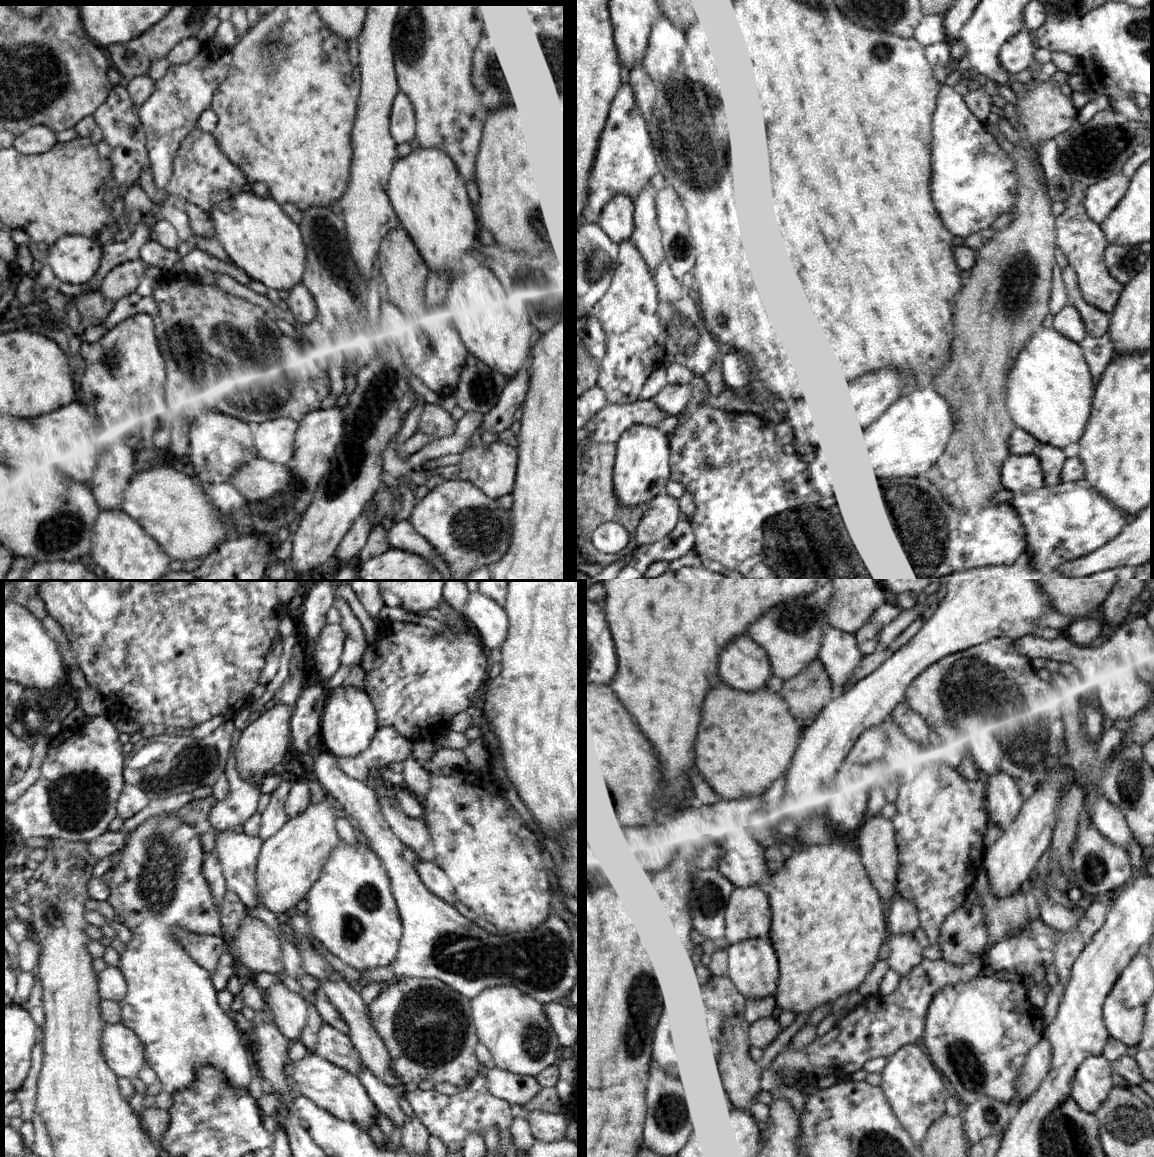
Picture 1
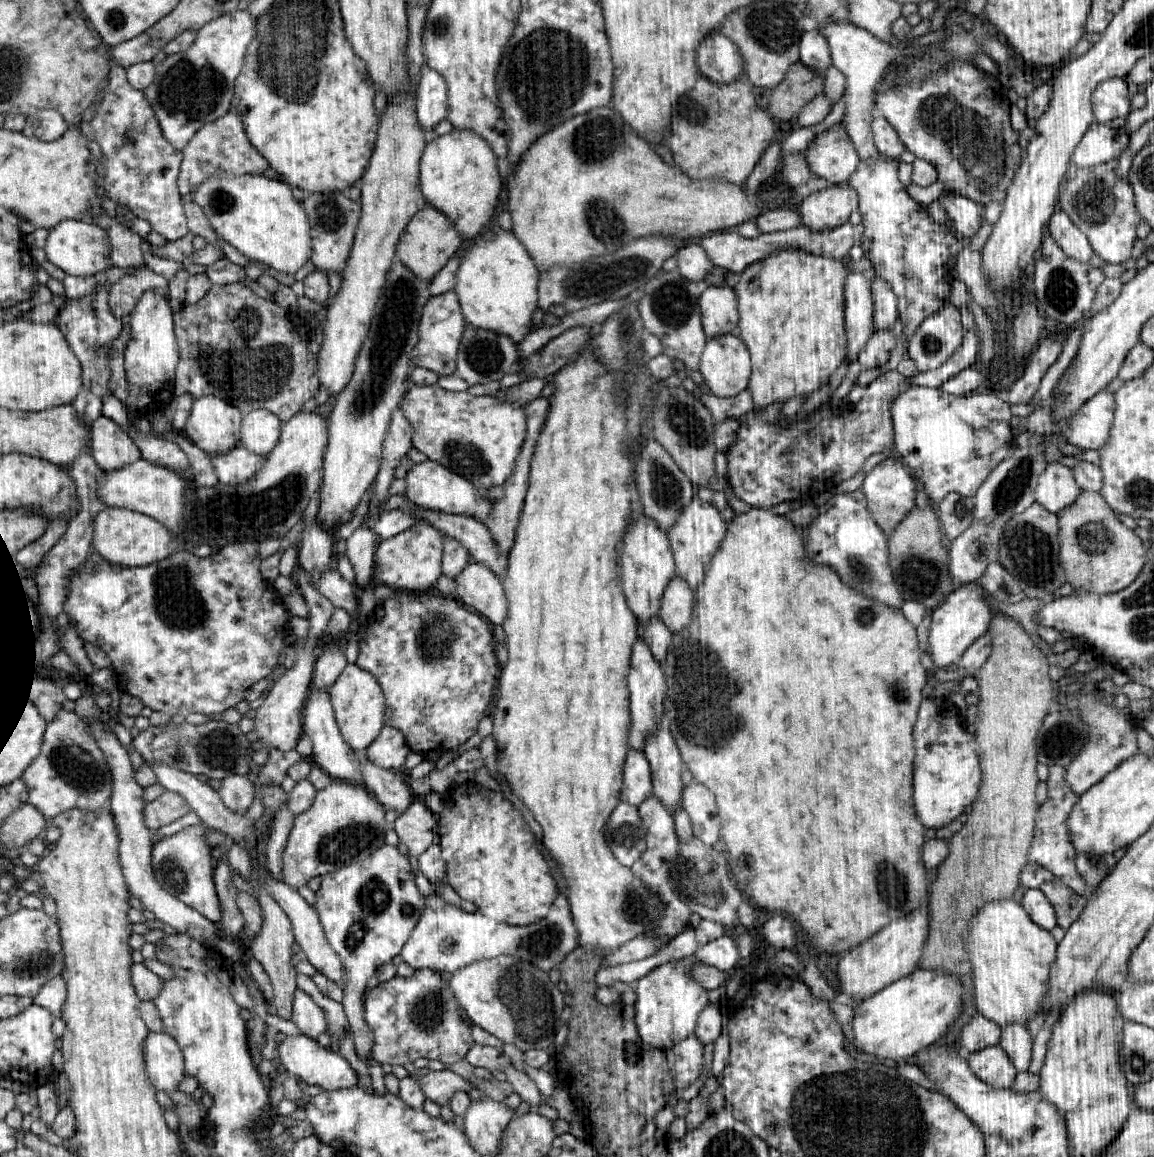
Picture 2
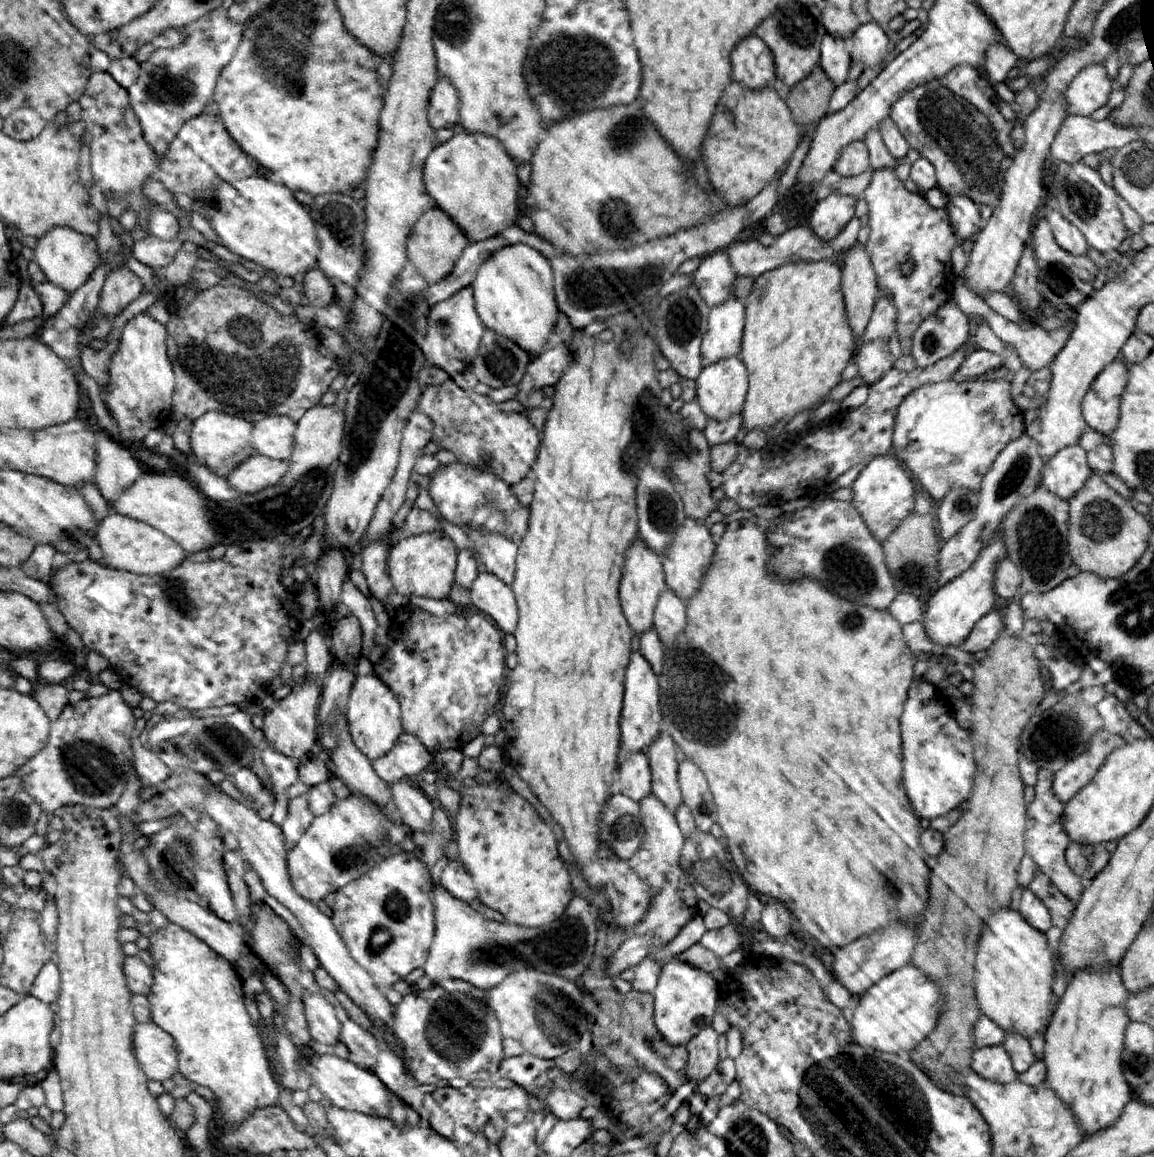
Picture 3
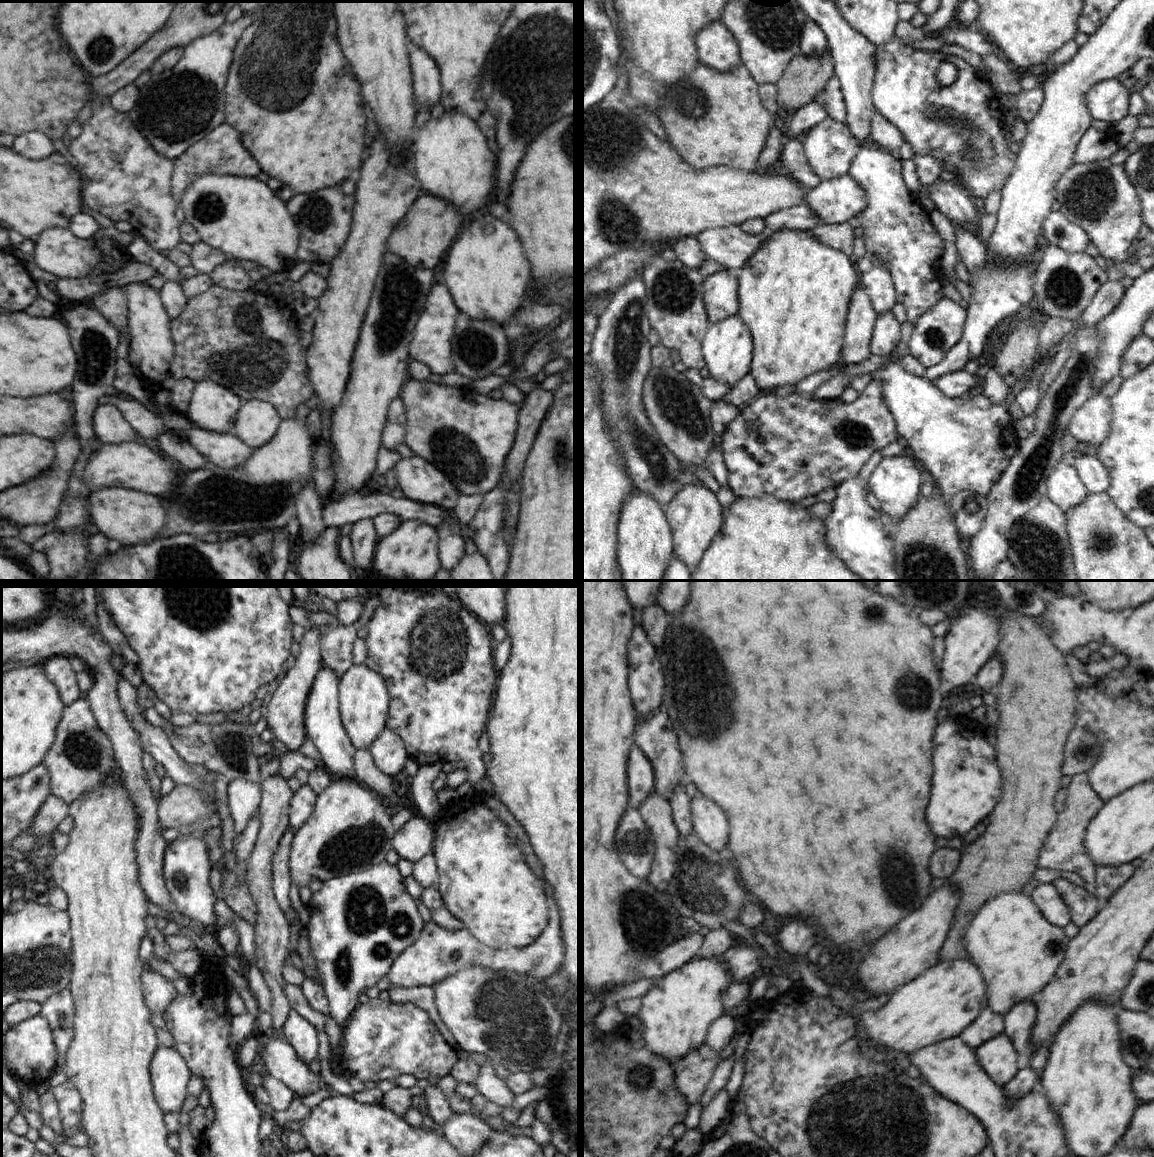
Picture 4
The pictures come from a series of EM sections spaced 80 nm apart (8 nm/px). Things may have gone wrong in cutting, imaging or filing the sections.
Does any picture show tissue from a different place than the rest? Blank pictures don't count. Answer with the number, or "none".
none

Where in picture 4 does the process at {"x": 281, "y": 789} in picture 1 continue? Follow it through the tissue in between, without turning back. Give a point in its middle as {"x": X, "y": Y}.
{"x": 282, "y": 881}

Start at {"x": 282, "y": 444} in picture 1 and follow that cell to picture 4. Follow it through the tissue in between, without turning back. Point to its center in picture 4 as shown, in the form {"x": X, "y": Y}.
{"x": 257, "y": 422}

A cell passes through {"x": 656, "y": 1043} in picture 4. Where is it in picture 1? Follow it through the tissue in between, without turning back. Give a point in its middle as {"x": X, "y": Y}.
{"x": 642, "y": 459}

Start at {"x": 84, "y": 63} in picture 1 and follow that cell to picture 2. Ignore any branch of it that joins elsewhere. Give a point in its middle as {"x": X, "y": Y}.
{"x": 22, "y": 40}

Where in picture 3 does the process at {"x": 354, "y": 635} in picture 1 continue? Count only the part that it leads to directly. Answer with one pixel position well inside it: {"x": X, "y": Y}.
{"x": 359, "y": 605}

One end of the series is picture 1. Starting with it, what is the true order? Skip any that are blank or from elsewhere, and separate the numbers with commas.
1, 3, 2, 4

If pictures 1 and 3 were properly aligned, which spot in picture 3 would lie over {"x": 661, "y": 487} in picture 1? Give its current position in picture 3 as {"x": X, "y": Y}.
{"x": 707, "y": 1030}

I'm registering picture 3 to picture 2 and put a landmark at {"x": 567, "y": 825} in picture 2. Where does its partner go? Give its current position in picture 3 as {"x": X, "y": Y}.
{"x": 573, "y": 821}

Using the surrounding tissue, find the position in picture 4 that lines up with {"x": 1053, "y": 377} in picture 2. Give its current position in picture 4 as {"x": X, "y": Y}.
{"x": 1058, "y": 377}

